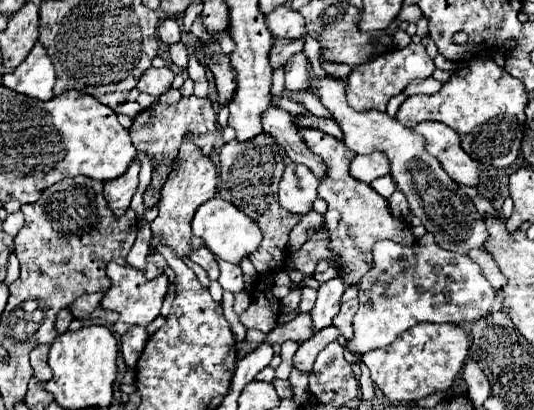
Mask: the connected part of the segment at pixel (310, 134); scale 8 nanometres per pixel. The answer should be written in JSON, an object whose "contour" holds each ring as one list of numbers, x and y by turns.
{"contour":[[310,127,302,129,302,139,314,155,322,157,326,165,326,177,320,181,318,195,328,203,328,211,324,215,324,227,330,229,332,233,330,237,332,251,340,255,338,259,338,265,342,267,340,277,344,279,346,285,358,283,360,277,372,265,374,243,382,239,392,239,402,245,412,245,414,243,412,229,406,221,392,217,392,211,388,211,388,201,382,195,378,195,368,183,360,183,354,177,350,177,348,167,350,161,356,157,356,153,352,153,342,141,338,141,328,133,322,133,320,129,310,129]]}

